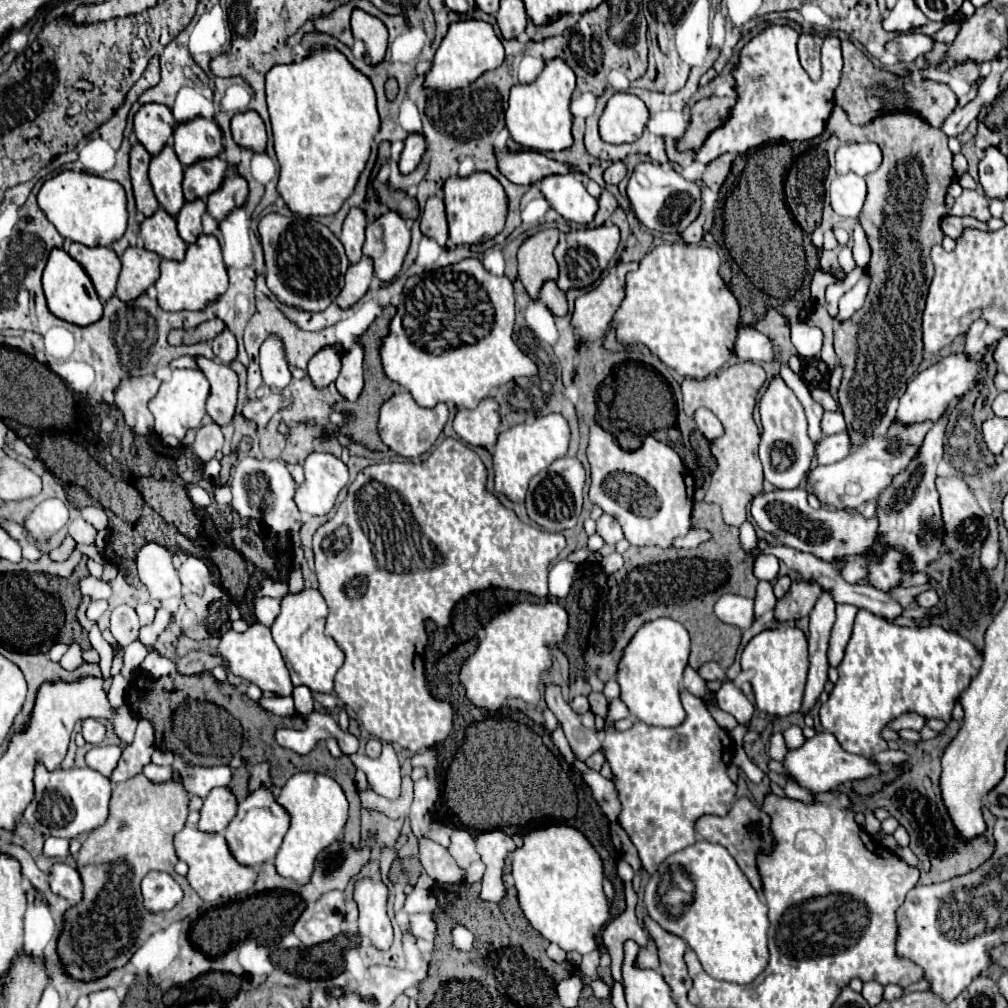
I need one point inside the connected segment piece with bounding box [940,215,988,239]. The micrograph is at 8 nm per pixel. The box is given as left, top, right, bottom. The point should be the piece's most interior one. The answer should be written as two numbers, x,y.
951,225

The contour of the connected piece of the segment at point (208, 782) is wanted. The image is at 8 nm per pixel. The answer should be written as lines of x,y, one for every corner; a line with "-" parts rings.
178,755
174,761
174,769
184,781
184,787
188,793
196,793
202,799
208,795
210,789
218,785
228,785
232,779
232,767
230,765
220,765
220,767
188,767

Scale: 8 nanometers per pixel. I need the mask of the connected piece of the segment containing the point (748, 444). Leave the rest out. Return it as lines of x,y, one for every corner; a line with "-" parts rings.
736,363
716,375
706,379
684,379
684,411
692,417
696,409
710,409
724,425
724,437
712,441
712,455
718,461
718,469
710,477
710,489
706,491
704,501
714,503
722,509
724,521
728,525
740,527
746,521
746,509
756,493
762,491
762,463
758,457
758,441
760,431
752,419
752,409
756,403
756,395
766,381
766,373
760,365
754,363

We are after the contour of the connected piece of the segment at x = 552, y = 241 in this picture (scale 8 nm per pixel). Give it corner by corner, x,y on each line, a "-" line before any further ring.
544,229
524,239
518,249
518,277
532,299
538,297
544,281
558,277
558,263
552,253
558,237
558,229

